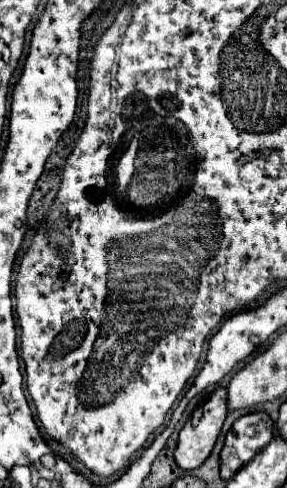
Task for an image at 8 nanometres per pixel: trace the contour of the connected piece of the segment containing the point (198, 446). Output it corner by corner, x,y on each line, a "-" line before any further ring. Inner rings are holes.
217,389
201,407
199,421
187,421
179,433
175,463
183,471
193,471
201,467
201,463
209,457
213,443
219,437
219,431
225,421
225,389

